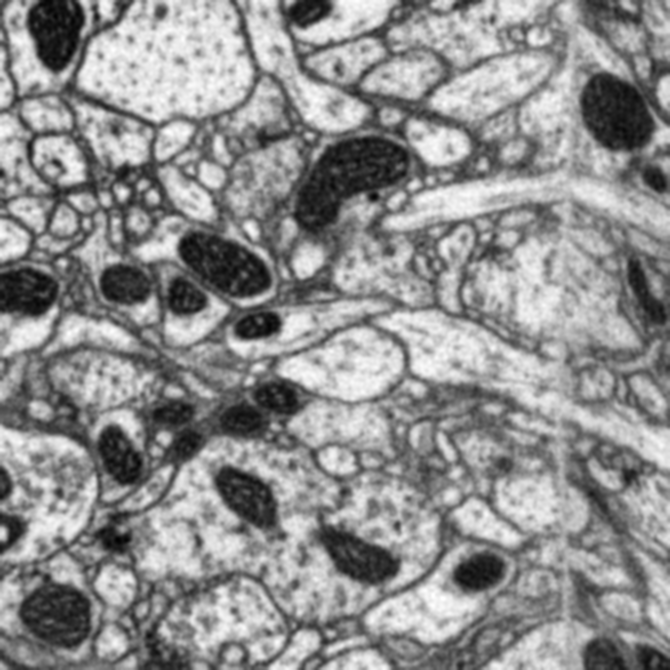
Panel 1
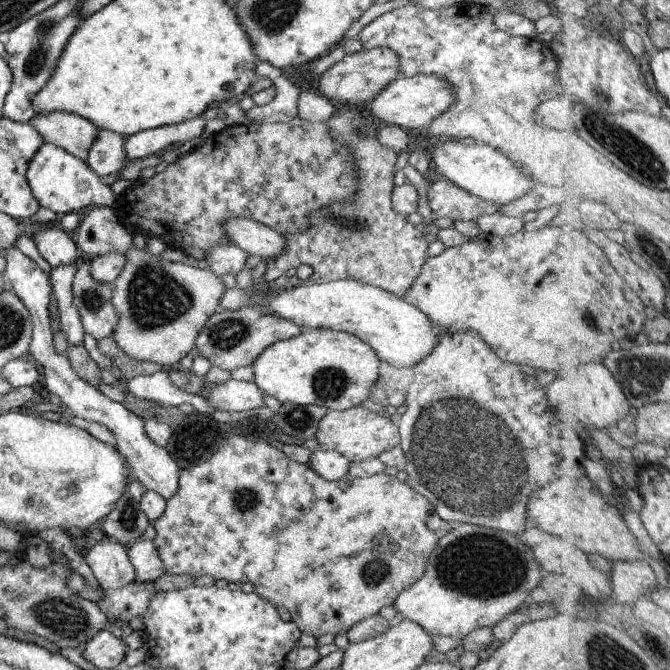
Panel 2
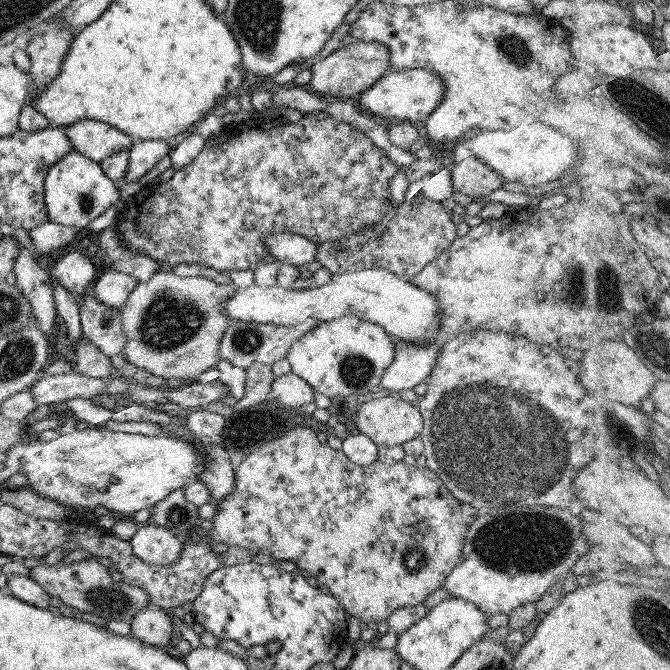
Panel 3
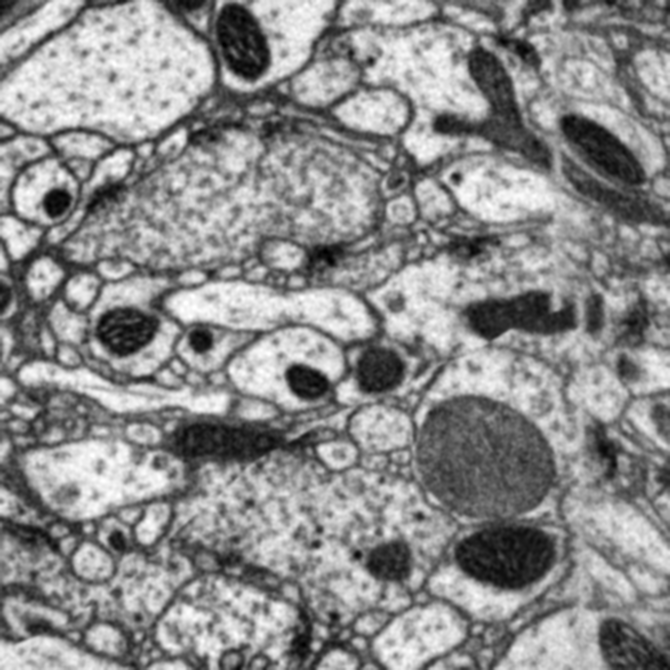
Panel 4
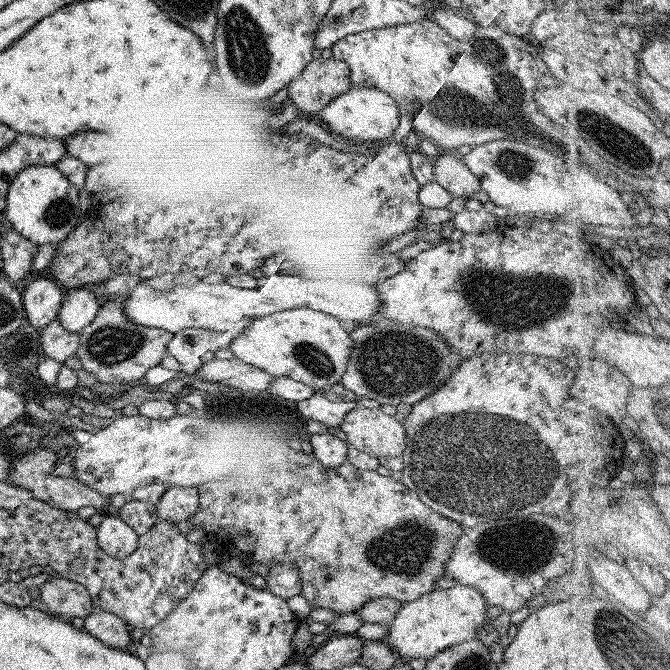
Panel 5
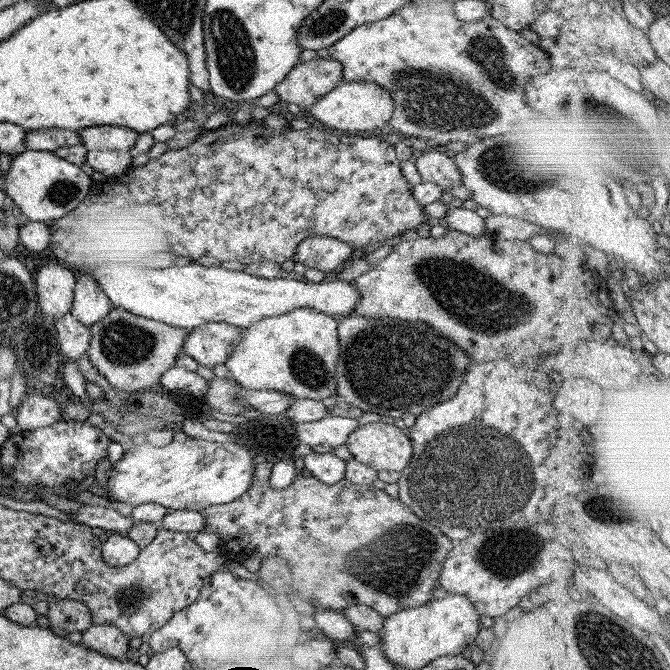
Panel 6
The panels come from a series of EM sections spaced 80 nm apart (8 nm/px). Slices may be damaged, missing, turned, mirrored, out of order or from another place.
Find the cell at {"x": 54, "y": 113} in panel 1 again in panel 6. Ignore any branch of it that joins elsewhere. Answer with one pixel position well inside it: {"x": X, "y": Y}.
{"x": 107, "y": 137}

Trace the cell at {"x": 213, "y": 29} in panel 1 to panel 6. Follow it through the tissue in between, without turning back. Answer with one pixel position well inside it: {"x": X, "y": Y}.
{"x": 105, "y": 62}

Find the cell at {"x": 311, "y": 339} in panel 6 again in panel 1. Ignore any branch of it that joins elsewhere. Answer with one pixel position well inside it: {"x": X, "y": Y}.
{"x": 359, "y": 363}

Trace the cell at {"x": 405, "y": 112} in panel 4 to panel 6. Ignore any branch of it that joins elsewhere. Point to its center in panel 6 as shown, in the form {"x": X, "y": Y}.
{"x": 356, "y": 107}

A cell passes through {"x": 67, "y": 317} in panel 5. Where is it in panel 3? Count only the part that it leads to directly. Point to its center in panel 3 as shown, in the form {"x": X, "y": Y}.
{"x": 112, "y": 288}

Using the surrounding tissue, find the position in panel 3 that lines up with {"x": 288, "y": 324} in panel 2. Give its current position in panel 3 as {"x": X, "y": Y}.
{"x": 322, "y": 317}

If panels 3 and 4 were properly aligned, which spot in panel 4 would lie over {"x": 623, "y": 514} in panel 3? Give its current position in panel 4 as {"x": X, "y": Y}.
{"x": 597, "y": 536}

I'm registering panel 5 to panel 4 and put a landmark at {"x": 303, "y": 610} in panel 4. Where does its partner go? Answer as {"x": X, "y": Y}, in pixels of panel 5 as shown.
{"x": 299, "y": 607}

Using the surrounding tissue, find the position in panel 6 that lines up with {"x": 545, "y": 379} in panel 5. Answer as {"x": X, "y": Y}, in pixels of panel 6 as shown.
{"x": 529, "y": 386}

